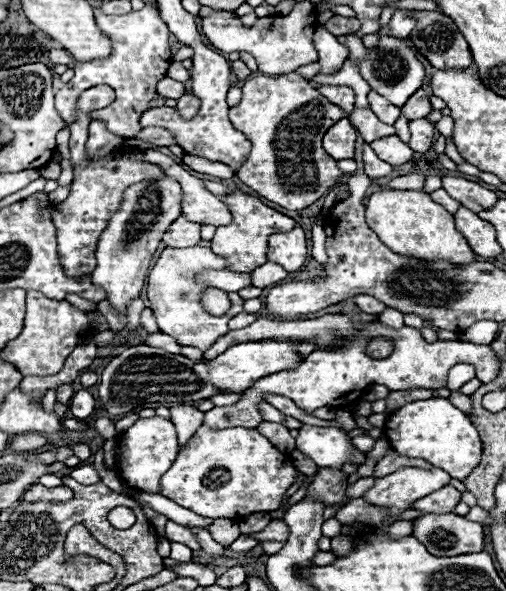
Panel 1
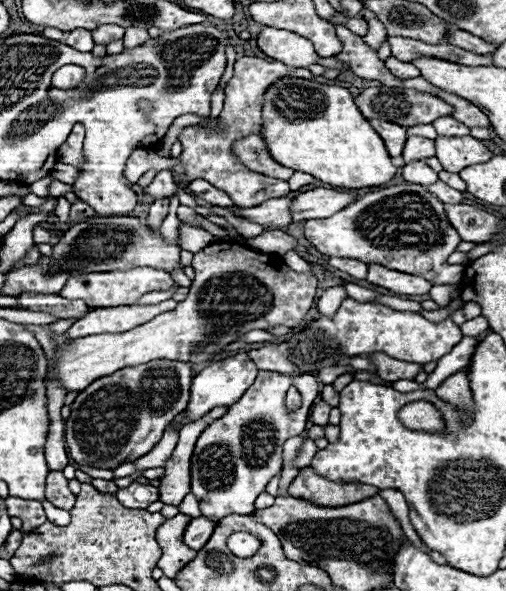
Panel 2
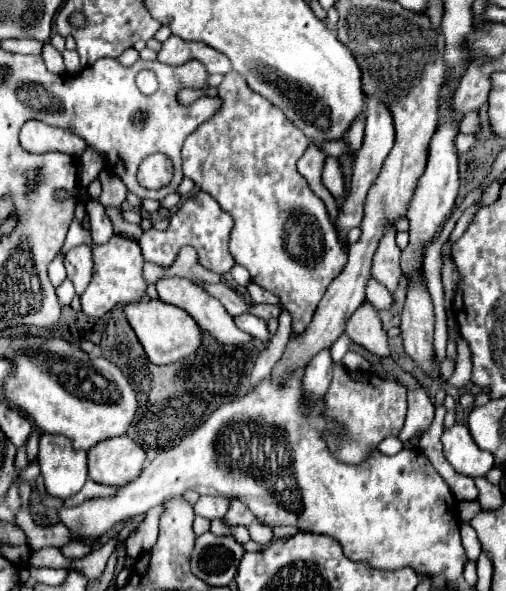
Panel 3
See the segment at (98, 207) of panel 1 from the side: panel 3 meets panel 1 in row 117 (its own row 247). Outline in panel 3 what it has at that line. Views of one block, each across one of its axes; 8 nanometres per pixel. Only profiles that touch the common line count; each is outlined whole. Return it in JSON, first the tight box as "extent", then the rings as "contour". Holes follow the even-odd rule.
{"extent":[64,246,92,296],"contour":[[[76,246],[64,256],[66,274],[72,280],[76,294],[80,296],[92,280],[92,250],[90,246]]]}

